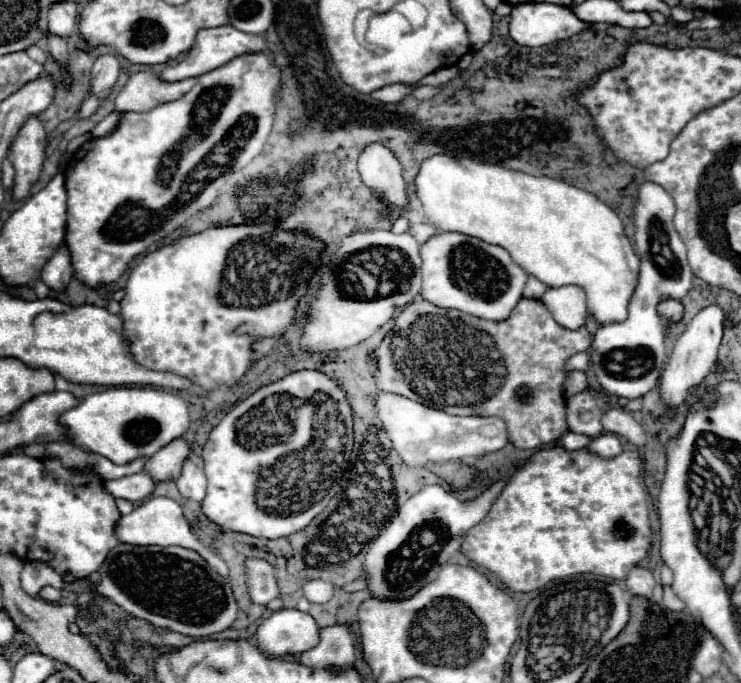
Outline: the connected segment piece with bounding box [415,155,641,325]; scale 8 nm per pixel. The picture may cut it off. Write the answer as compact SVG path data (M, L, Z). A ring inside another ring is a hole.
M431 155L423 159L415 177L415 187L427 219L441 233L457 231L493 245L501 245L511 253L515 263L519 263L529 275L535 275L549 287L583 287L587 293L589 313L601 325L623 321L627 317L627 303L635 289L641 261L623 233L621 219L595 195L567 185L565 181L533 177L521 171L481 163L469 157L455 159L449 155Z

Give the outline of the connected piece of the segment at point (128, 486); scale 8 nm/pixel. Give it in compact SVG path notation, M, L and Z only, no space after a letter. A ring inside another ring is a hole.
M141 471L141 473L135 473L135 475L121 477L121 479L103 481L103 487L113 497L121 497L121 499L139 503L139 501L143 501L145 497L149 497L153 493L155 481L153 481L153 477L149 473Z

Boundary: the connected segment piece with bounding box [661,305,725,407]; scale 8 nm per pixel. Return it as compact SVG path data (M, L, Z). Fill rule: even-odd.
M709 305L693 317L693 321L687 325L685 333L675 341L673 355L667 363L667 369L661 379L661 395L669 407L681 405L685 401L689 389L693 385L699 385L705 379L705 375L717 365L717 349L719 349L721 335L723 335L723 321L725 321L723 311L717 305Z

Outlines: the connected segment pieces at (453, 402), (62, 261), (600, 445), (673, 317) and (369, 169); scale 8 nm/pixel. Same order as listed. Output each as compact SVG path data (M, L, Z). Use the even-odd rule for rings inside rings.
M521 299L513 315L503 321L479 319L455 309L443 309L427 301L413 301L399 313L395 327L385 335L379 347L369 355L375 363L375 383L381 391L397 393L441 409L449 415L497 415L507 423L511 443L519 449L537 449L559 441L559 435L569 429L563 383L567 377L565 363L579 351L587 351L591 335L583 327L569 331L561 327L539 299Z
M61 245L59 251L43 267L41 279L49 289L59 293L59 291L67 289L71 277L73 277L73 269L71 269L71 261L69 261L69 251L67 251L67 245Z
M603 433L603 435L595 437L589 447L591 447L591 451L599 453L601 457L615 457L623 451L623 445L621 445L619 437L611 435L611 433Z
M663 301L659 305L659 315L669 323L669 321L679 321L683 317L683 305L679 301Z
M369 143L361 151L357 167L365 187L369 187L379 199L387 201L393 207L405 209L409 205L405 193L407 185L401 175L401 163L393 155L393 151L389 151L381 143Z

